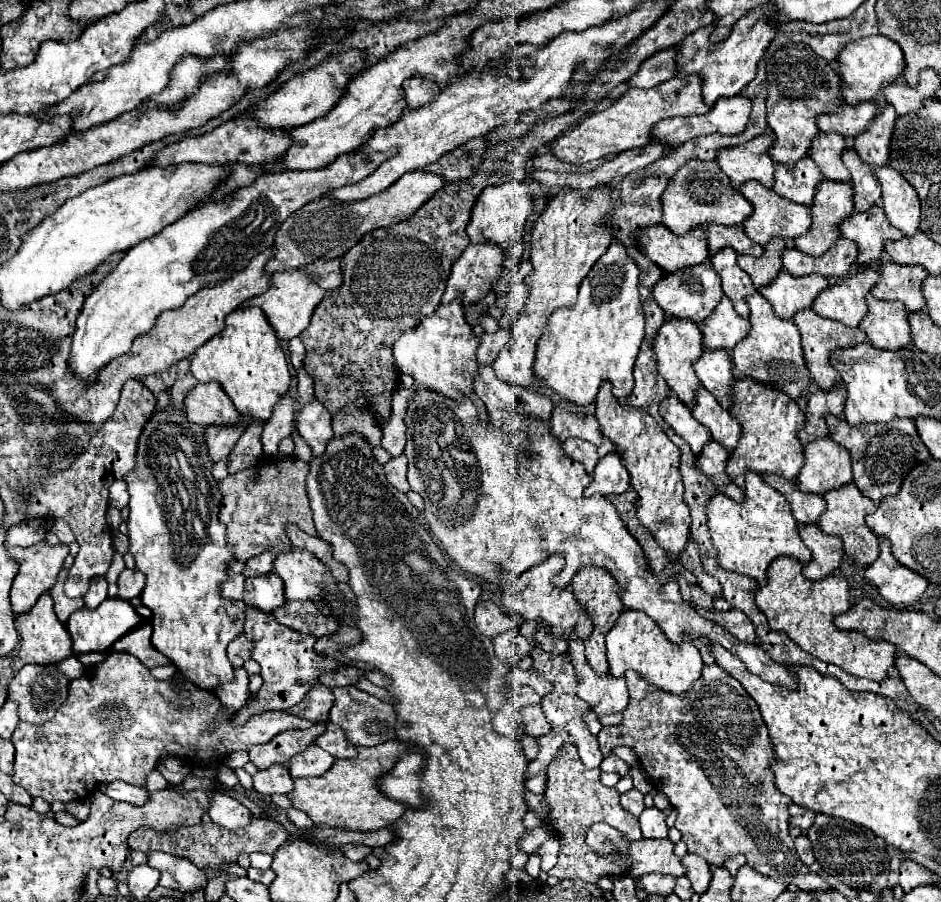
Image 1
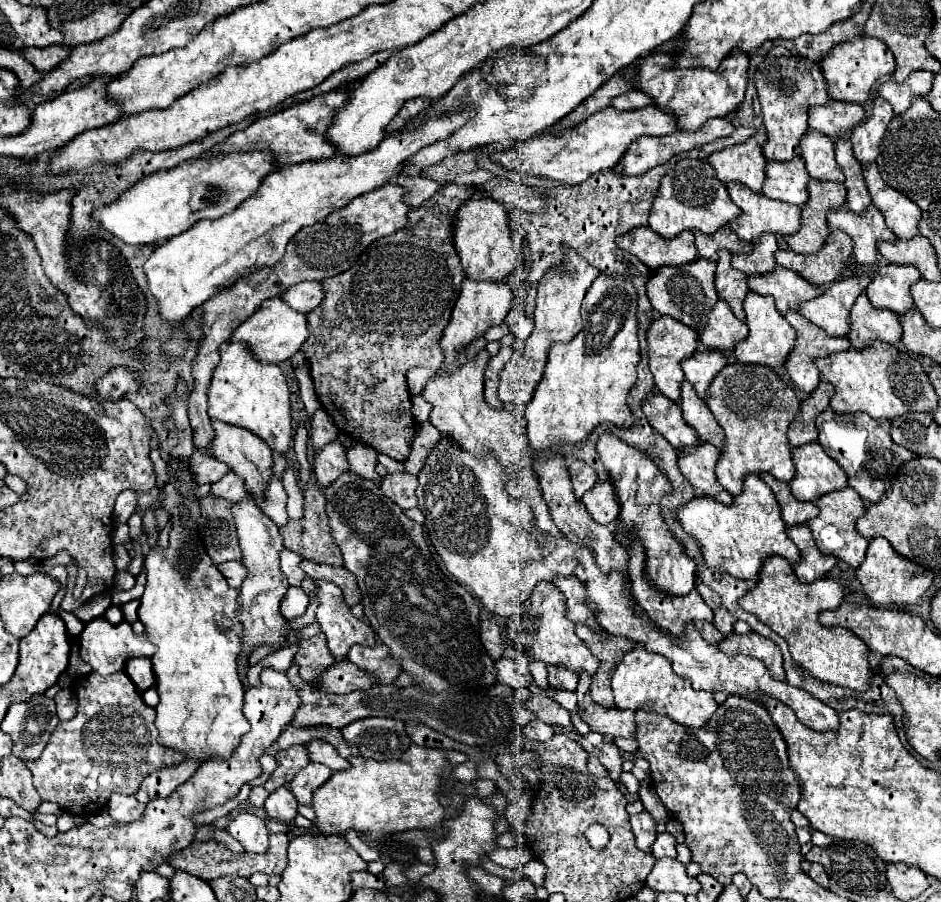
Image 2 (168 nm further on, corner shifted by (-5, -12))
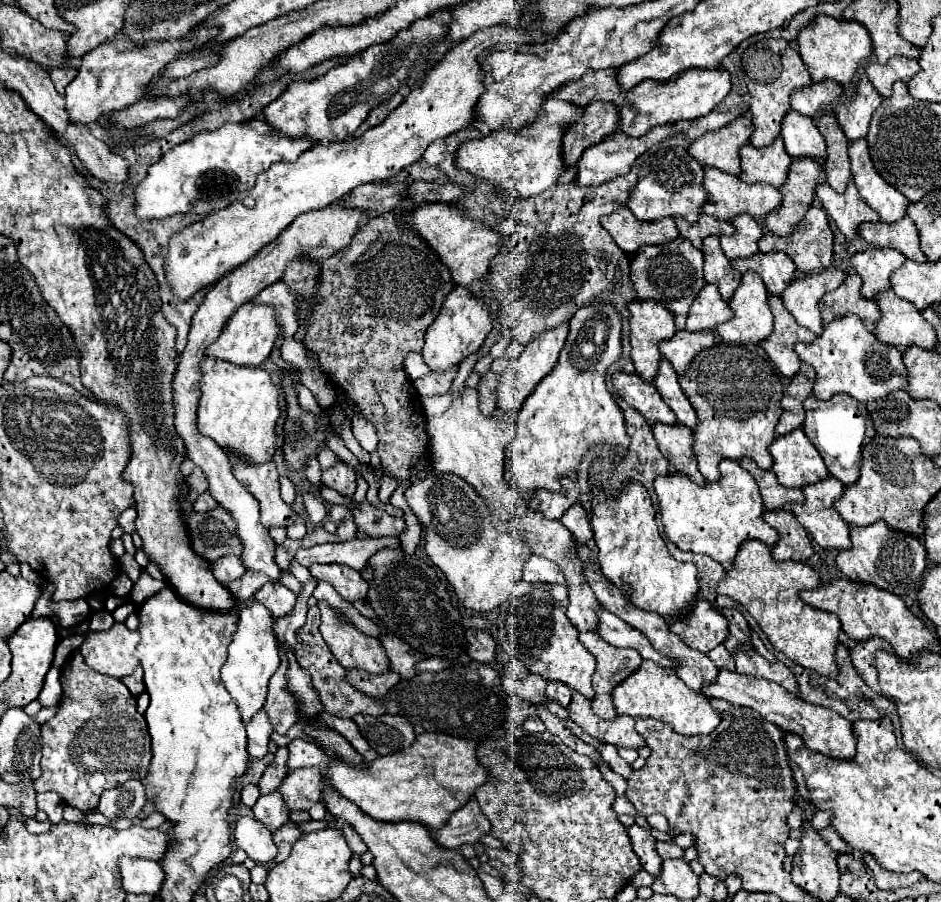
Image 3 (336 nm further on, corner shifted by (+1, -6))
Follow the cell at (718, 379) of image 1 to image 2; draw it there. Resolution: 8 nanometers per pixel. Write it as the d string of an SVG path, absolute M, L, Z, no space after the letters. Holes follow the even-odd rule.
M696 351L690 359L682 363L682 371L686 379L696 389L698 397L706 399L708 385L712 383L712 377L720 373L720 369L726 367L726 357L720 351Z

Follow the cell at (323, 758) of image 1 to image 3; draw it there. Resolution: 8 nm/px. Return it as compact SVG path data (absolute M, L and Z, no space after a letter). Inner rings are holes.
M306 767L296 769L286 775L278 791L282 793L282 799L288 809L292 811L308 811L312 805L320 801L322 793L322 773L318 767Z

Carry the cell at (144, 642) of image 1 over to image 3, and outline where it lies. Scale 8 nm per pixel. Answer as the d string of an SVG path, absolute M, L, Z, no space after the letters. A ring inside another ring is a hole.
M140 667L134 671L134 675L124 677L122 683L126 683L126 687L130 689L130 693L132 693L134 697L138 697L140 693L144 693L144 689L146 689L146 687L144 687L144 681L142 681L142 669L140 669Z

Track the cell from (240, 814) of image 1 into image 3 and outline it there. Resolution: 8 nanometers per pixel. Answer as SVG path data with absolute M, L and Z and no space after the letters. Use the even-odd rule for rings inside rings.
M242 817L234 823L234 837L236 845L246 851L246 855L256 863L272 863L278 853L272 841L272 833L252 817Z

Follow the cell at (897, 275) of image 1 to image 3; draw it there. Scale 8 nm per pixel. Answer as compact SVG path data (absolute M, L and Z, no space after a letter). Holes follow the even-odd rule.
M868 247L866 251L858 251L852 255L850 263L854 271L862 277L860 293L868 299L874 299L876 293L890 289L890 275L896 267L900 267L906 261L902 253L890 247Z

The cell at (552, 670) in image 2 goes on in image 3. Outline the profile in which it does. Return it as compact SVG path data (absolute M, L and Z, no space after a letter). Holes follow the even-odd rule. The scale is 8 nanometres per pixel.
M548 683L546 695L548 695L548 699L560 703L564 709L566 709L568 703L570 703L570 689L568 689L564 683Z

